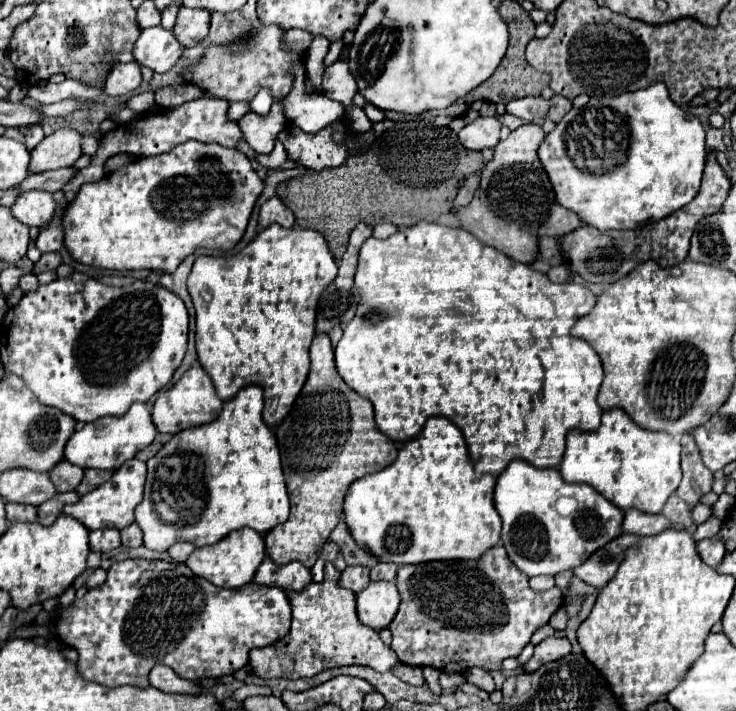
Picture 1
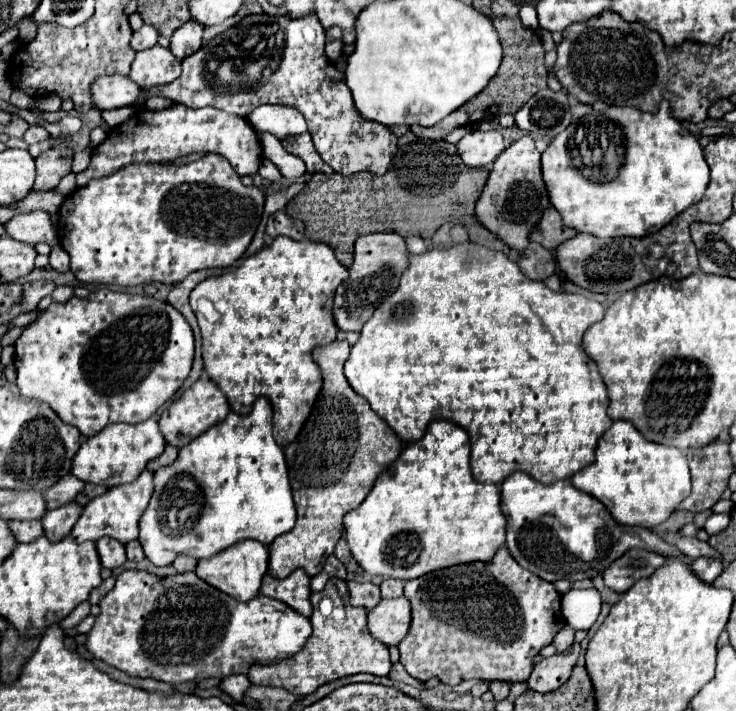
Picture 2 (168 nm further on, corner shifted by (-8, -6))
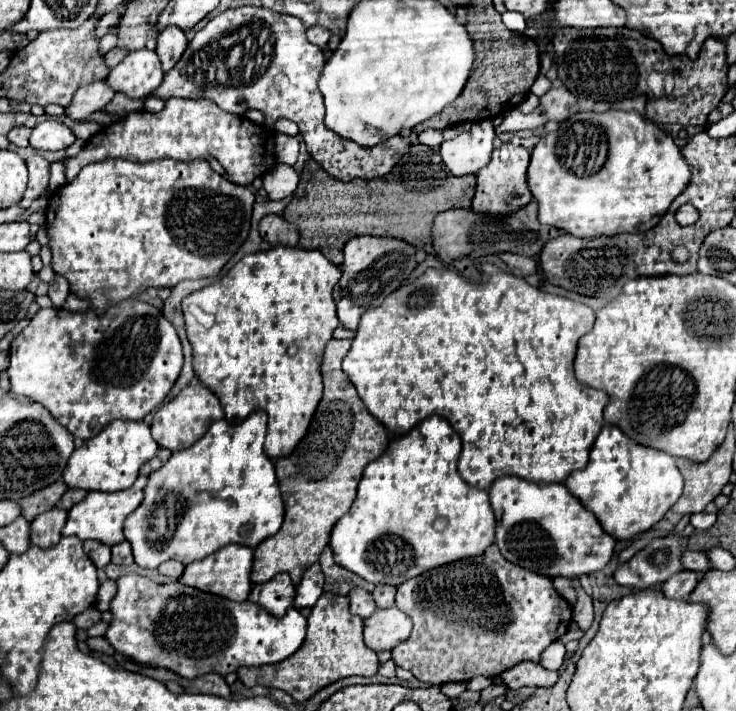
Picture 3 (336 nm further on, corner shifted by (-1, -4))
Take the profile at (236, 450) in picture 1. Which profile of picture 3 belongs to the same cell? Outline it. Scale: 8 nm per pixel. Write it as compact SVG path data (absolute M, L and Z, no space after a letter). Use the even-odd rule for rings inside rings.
M263 410L251 412L239 424L217 420L191 448L173 452L159 470L149 474L145 500L125 520L125 538L131 542L135 562L141 568L159 568L159 564L165 560L191 564L193 560L203 560L227 544L243 544L255 548L259 542L273 536L281 528L285 504L279 492L275 466L263 450L265 432L267 414Z

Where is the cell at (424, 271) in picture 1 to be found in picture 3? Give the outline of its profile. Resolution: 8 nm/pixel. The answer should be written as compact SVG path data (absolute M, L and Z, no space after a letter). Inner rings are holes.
M481 262L481 272L483 272L483 280L471 282L471 280L463 278L461 274L457 274L455 270L427 268L411 284L405 284L399 290L391 292L379 308L369 308L361 316L357 336L353 338L351 350L347 352L347 356L343 360L343 372L349 376L349 380L357 388L367 410L395 436L407 434L421 420L425 420L427 416L433 416L433 414L443 416L447 422L451 422L451 426L459 432L459 436L463 440L463 450L459 456L459 474L467 484L487 490L493 484L493 480L497 480L499 476L507 476L507 474L519 476L529 482L563 482L571 472L585 468L585 464L589 460L589 450L597 438L597 434L603 428L603 408L609 402L605 392L581 384L573 374L573 358L575 358L575 350L577 350L577 340L593 328L595 312L589 306L575 302L571 298L541 292L539 288L529 286L523 278L517 278L513 274L499 270L495 264Z

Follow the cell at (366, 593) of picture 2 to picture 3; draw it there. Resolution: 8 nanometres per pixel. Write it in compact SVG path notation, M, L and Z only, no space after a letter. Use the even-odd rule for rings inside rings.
M353 588L349 590L349 600L351 600L351 614L357 614L361 618L369 618L369 614L373 614L377 610L371 592L367 592L365 588Z

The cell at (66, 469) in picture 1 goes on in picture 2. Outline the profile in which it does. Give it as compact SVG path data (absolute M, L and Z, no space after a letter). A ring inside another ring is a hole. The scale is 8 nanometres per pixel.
M72 474L64 476L58 484L54 484L52 488L48 488L48 490L44 492L44 500L46 500L46 504L48 504L48 510L60 508L60 506L72 502L82 488L84 488L84 482L82 482L82 480L78 480L78 478L72 476Z

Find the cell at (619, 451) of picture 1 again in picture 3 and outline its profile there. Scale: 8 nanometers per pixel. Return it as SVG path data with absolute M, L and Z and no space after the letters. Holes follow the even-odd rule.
M605 424L591 448L587 466L569 474L565 486L585 508L597 514L597 520L609 534L615 534L617 540L627 540L653 528L665 516L681 496L683 478L673 456L663 450L641 446L621 434L617 426Z

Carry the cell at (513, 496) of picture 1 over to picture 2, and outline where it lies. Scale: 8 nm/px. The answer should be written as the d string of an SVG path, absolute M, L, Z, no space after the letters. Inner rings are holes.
M512 472L500 486L502 512L508 520L506 546L512 558L542 580L584 580L602 574L630 548L658 552L668 558L688 560L676 546L644 528L616 524L600 500L576 490L570 480L540 484L526 472Z

